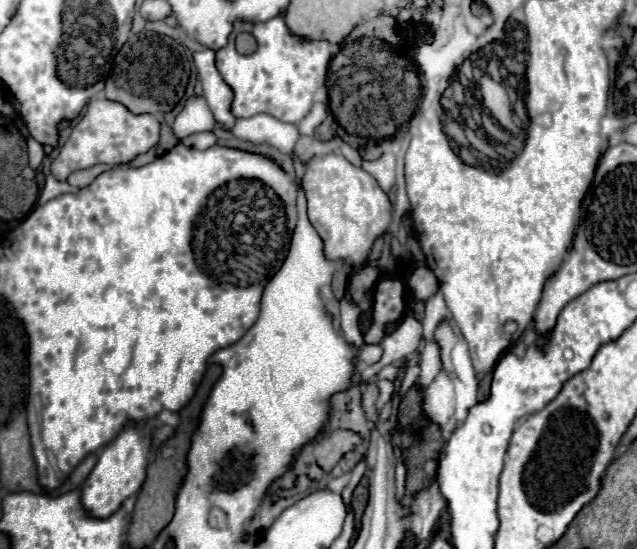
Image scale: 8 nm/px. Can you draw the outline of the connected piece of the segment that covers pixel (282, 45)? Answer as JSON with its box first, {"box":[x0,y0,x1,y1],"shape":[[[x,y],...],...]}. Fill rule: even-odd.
{"box":[216,16,334,122],"shape":[[[280,16],[268,22],[236,24],[228,44],[216,52],[216,68],[226,84],[234,90],[232,114],[236,118],[250,118],[256,114],[270,114],[282,122],[300,122],[312,108],[314,92],[324,86],[328,64],[334,56],[334,48],[320,40],[298,40],[292,36]],[[240,32],[250,32],[258,40],[258,48],[250,56],[242,56],[234,48],[234,38]]]}

